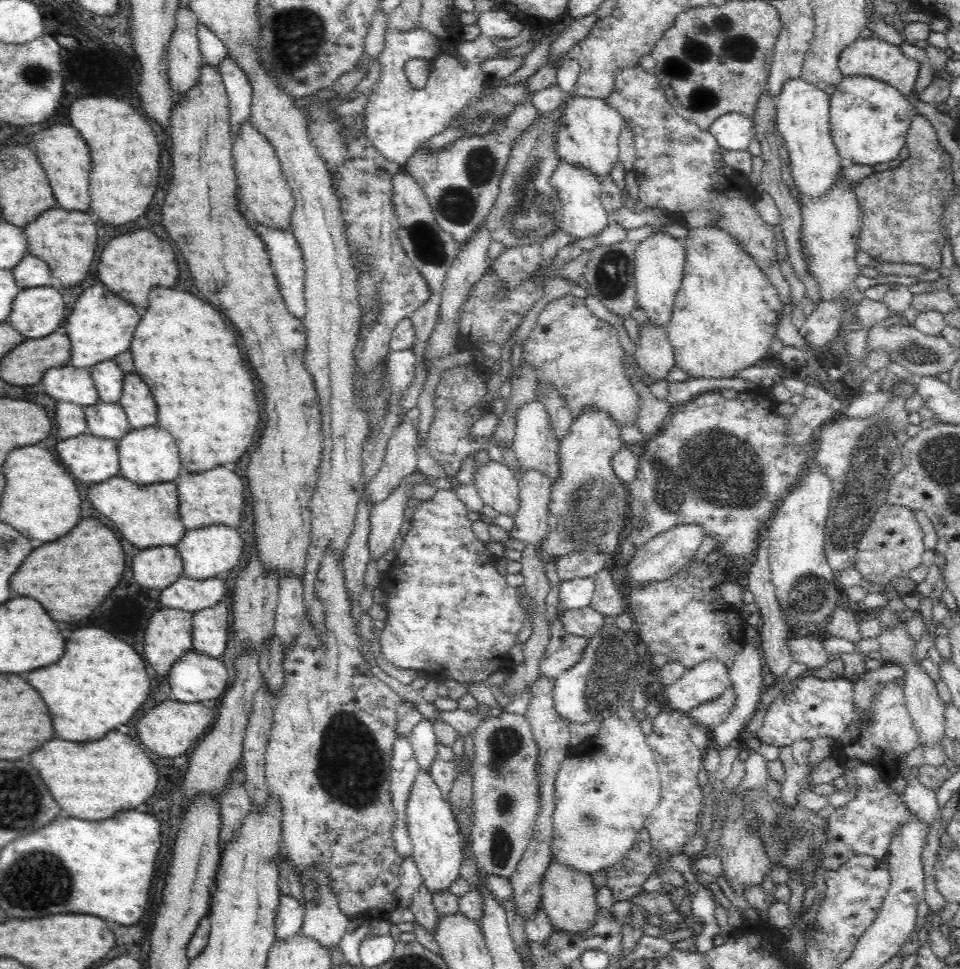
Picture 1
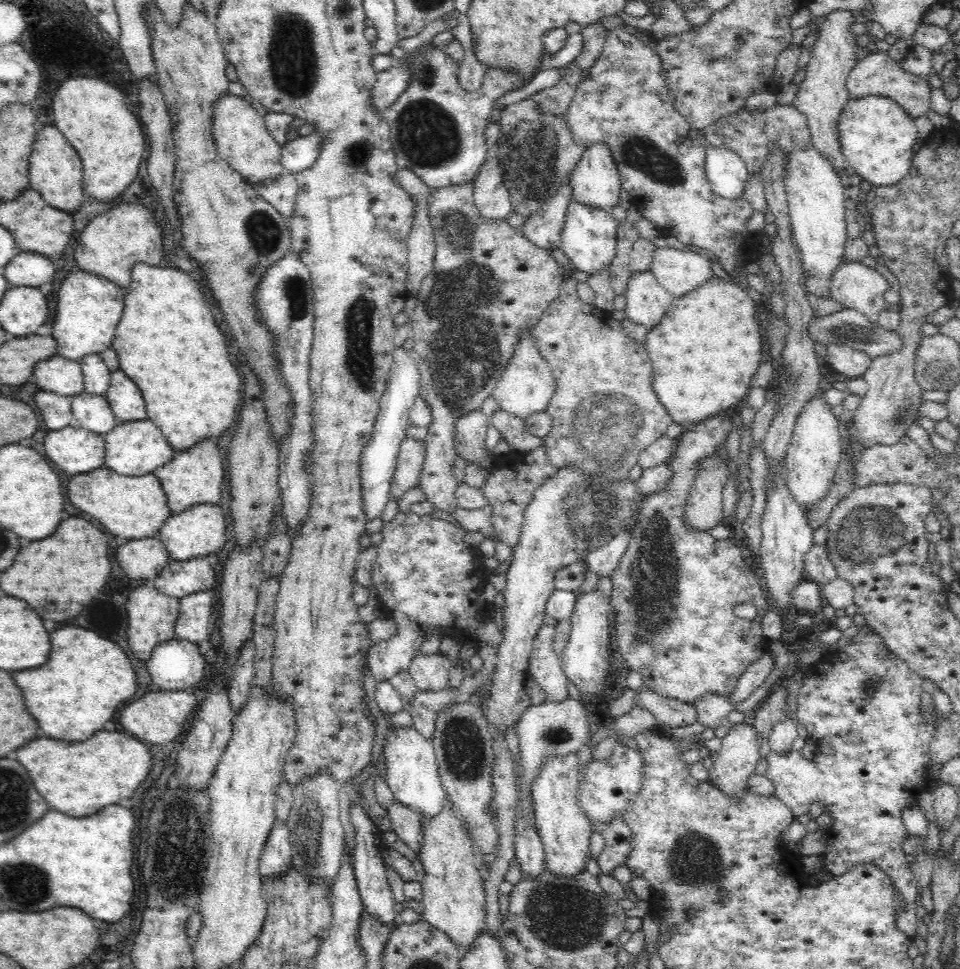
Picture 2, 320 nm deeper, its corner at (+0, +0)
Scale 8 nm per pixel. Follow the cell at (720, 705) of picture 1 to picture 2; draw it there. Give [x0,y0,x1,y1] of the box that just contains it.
[634,687,697,729]

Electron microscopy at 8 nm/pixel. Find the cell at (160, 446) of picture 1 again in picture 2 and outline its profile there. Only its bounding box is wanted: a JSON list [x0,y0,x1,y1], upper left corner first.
[104,418,174,476]

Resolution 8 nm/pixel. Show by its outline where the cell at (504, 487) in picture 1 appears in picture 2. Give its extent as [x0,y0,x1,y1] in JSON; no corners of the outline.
[454,408,496,473]

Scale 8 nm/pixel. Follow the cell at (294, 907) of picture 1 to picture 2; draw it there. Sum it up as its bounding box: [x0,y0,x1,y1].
[258,818,291,878]

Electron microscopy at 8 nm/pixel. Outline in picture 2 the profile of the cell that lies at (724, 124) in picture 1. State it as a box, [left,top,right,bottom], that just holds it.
[704,147,749,200]

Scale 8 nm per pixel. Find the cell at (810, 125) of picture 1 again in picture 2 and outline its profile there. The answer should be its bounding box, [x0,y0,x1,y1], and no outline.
[784,144,848,298]

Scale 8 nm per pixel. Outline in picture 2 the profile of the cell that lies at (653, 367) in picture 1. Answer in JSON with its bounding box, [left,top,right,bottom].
[623,268,675,331]

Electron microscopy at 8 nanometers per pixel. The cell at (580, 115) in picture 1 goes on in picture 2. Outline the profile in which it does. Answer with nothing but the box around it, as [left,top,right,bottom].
[569,143,621,213]

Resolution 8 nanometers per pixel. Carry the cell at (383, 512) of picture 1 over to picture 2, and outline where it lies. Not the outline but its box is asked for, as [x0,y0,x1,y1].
[389,437,425,500]

